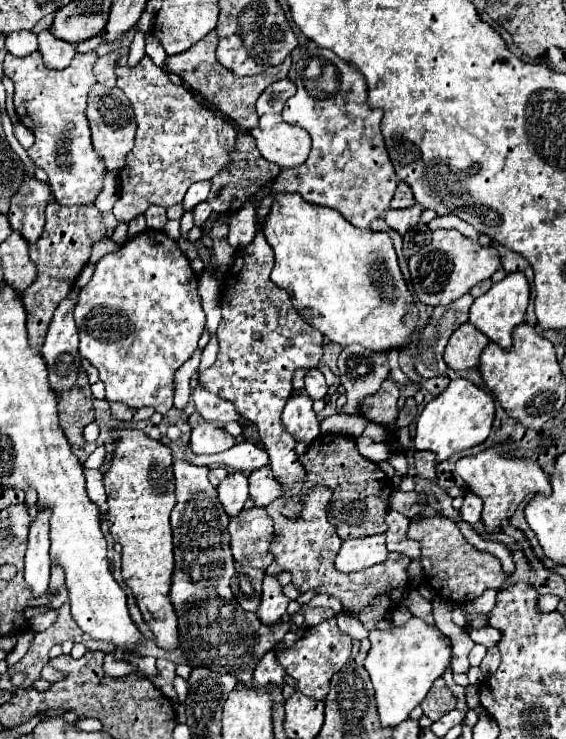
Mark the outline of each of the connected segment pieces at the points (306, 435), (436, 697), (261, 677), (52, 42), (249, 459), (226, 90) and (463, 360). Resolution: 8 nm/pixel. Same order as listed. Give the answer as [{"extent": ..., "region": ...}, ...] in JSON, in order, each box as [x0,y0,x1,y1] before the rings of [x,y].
[{"extent":[281,393,319,443],"region":[[[307,393],[289,397],[283,413],[281,413],[281,425],[287,433],[295,437],[295,441],[311,443],[319,435],[319,421],[313,411],[313,401]]]},{"extent":[421,677,455,721],"region":[[[439,677],[439,679],[433,683],[431,691],[427,693],[425,701],[421,703],[421,709],[423,709],[423,713],[425,713],[429,719],[437,721],[437,719],[443,717],[445,713],[449,713],[453,707],[455,707],[455,697],[453,697],[451,691],[447,689],[445,681]]]},{"extent":[253,651,285,687],"region":[[[269,651],[269,653],[259,661],[259,665],[255,667],[253,677],[255,677],[255,683],[257,683],[259,687],[269,687],[269,685],[283,687],[283,685],[285,685],[285,681],[283,681],[283,679],[285,679],[285,671],[283,671],[283,667],[277,663],[273,651]]]},{"extent":[37,29,75,69],"region":[[[43,29],[37,35],[37,41],[39,41],[39,51],[41,51],[47,67],[63,69],[71,63],[71,57],[75,53],[75,47],[71,43],[59,41],[57,37],[53,37],[53,33],[49,29]]]},{"extent":[186,441,269,471],"region":[[[243,441],[243,443],[237,443],[233,445],[229,451],[224,451],[215,455],[196,455],[192,452],[190,447],[187,446],[186,461],[193,463],[197,466],[221,466],[231,467],[235,471],[253,471],[253,469],[259,469],[259,467],[265,467],[269,457],[265,453],[265,449],[249,443],[249,441]]]},{"extent":[165,31,291,129],"region":[[[211,31],[211,33],[207,33],[197,45],[193,45],[191,49],[187,49],[185,53],[167,57],[165,67],[167,67],[171,73],[179,75],[183,81],[187,81],[187,83],[191,85],[191,89],[195,89],[195,91],[199,91],[201,95],[205,95],[211,105],[215,105],[225,117],[233,119],[241,129],[253,129],[253,125],[257,125],[257,111],[255,111],[255,101],[257,101],[257,97],[259,97],[273,81],[287,77],[291,59],[287,57],[281,65],[269,67],[269,69],[265,69],[265,73],[257,73],[257,75],[253,75],[253,77],[233,77],[233,73],[229,73],[229,69],[225,69],[223,65],[219,65],[217,57],[215,57],[215,51],[217,51],[217,33]]]},{"extent":[445,323,489,371],"region":[[[463,323],[459,329],[455,329],[445,347],[445,363],[457,371],[477,367],[479,355],[487,343],[489,339],[479,329],[475,329],[471,323]]]}]

